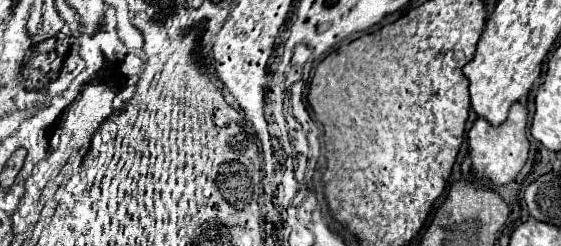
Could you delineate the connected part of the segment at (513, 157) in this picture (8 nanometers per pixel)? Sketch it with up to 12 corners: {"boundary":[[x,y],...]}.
{"boundary":[[527,108],[501,126],[477,118],[469,158],[477,180],[509,184],[529,154]]}

